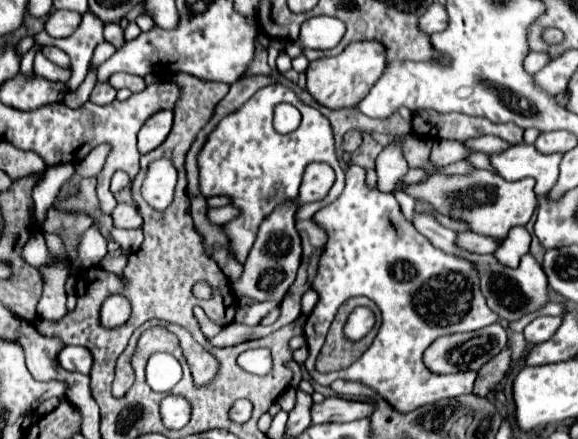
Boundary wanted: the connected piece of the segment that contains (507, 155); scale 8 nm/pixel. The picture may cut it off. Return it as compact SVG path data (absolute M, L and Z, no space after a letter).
M516 144L510 150L490 156L492 166L504 180L522 180L532 176L536 180L536 194L548 194L558 180L562 154L540 154L530 144Z

